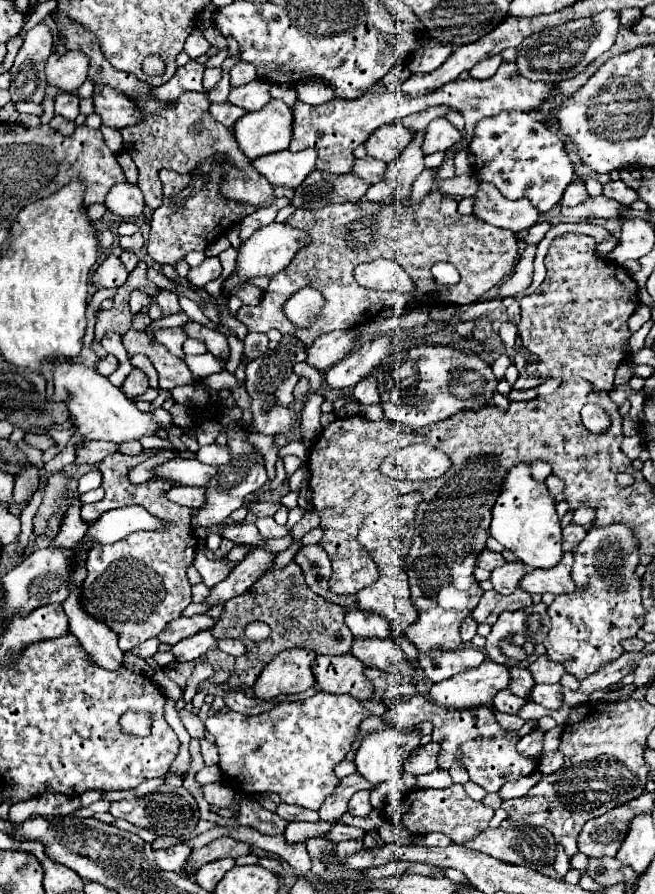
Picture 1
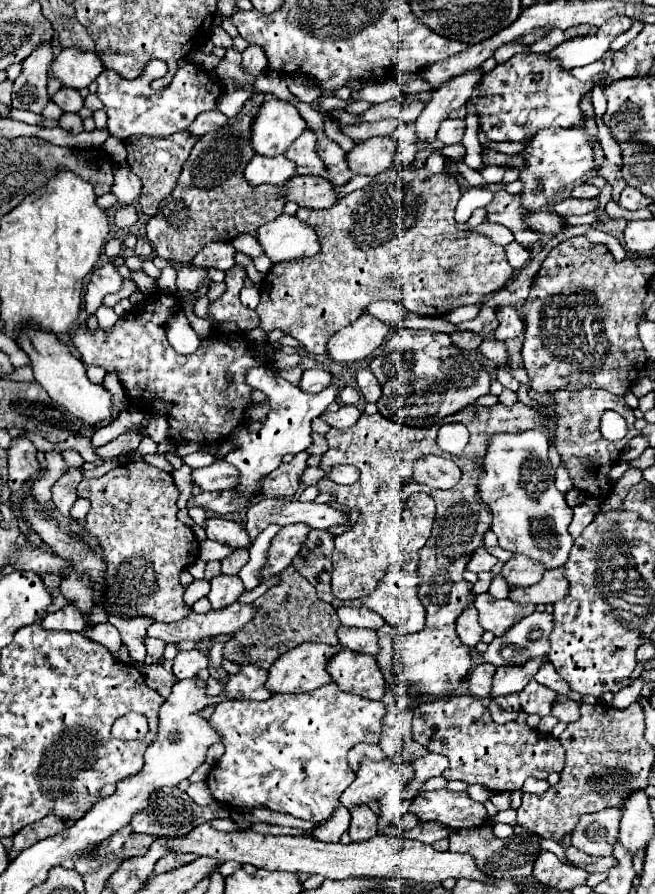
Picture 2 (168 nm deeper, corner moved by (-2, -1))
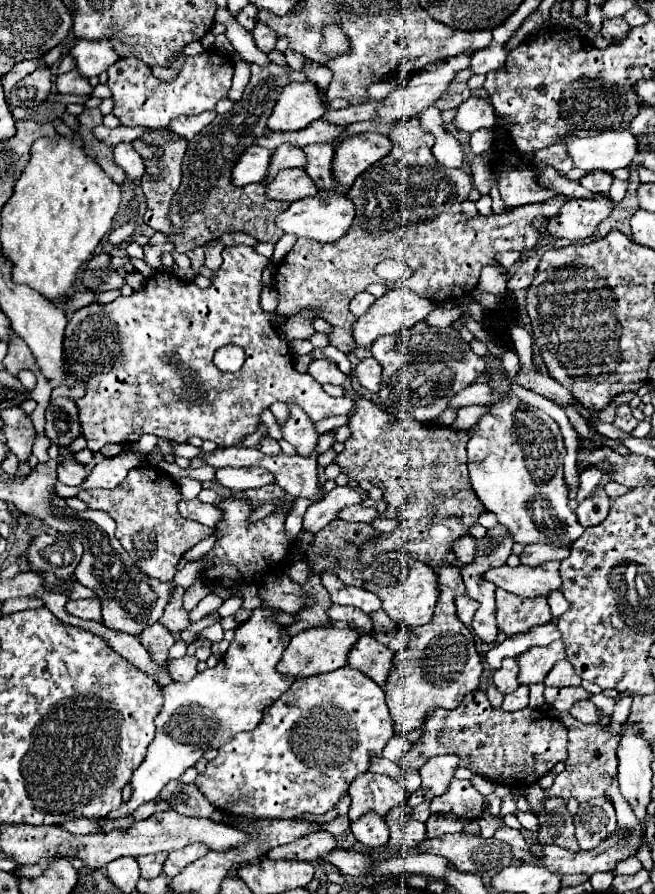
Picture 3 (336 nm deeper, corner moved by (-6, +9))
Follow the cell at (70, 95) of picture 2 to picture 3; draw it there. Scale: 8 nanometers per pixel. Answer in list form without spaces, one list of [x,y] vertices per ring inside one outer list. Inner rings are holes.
[[[72,68],[66,74],[60,74],[56,78],[56,88],[60,94],[78,94],[78,96],[92,94],[92,86],[88,84],[88,80],[84,76],[80,76],[80,72],[76,68]]]

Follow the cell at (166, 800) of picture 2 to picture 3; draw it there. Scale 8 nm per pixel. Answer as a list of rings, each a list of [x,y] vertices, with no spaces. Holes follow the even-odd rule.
[[[152,800],[152,802],[146,802],[146,804],[142,804],[140,808],[136,808],[136,812],[132,814],[134,816],[134,820],[146,820],[148,816],[152,816],[154,812],[158,812],[158,810],[166,810],[168,808],[168,804],[162,804],[162,800]]]

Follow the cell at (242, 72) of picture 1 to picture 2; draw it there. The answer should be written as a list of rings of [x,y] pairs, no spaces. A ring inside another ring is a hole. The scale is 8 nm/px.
[[[248,46],[242,52],[242,70],[252,76],[258,76],[266,68],[266,64],[268,64],[268,60],[258,46]]]

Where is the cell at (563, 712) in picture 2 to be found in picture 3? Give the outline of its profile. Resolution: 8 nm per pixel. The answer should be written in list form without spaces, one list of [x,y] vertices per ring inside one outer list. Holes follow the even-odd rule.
[[[590,700],[576,704],[576,708],[572,708],[570,714],[582,724],[596,724],[596,720],[598,720],[598,708]]]

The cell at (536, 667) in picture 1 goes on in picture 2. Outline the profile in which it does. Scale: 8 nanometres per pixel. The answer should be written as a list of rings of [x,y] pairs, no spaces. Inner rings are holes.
[[[544,662],[540,666],[540,670],[536,672],[534,680],[540,682],[540,684],[544,684],[544,686],[548,686],[548,688],[552,688],[558,694],[568,694],[570,692],[570,686],[564,680],[558,678],[558,674],[556,674],[556,670],[554,670],[554,666],[550,662]]]

